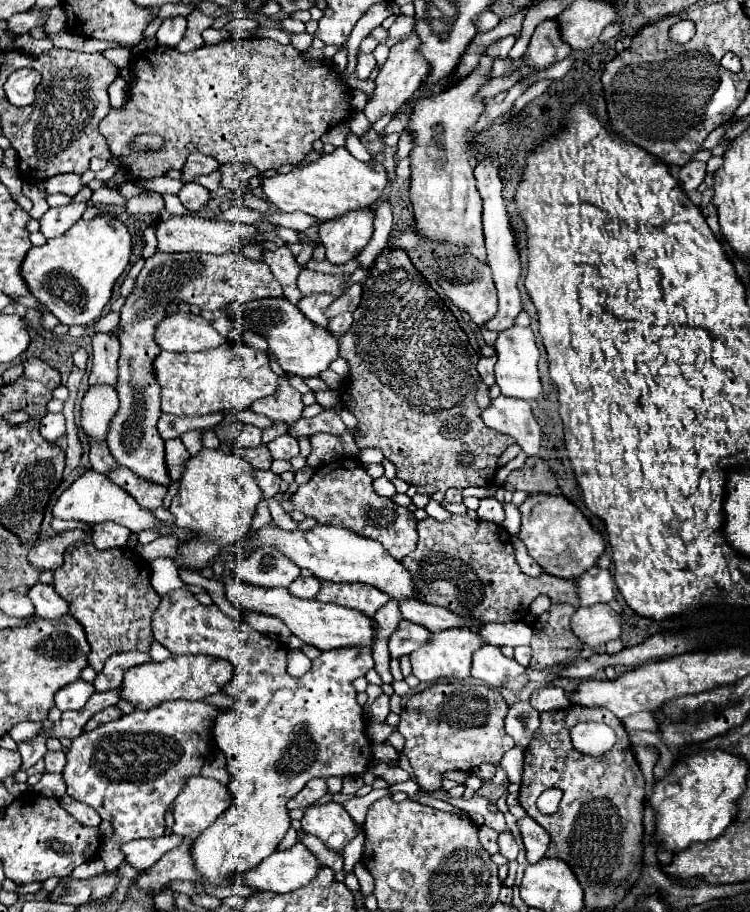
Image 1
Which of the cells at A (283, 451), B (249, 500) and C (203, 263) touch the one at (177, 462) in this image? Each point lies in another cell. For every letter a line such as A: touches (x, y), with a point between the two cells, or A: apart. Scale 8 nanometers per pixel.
A: apart
B: touches (183, 467)
C: touches (165, 463)

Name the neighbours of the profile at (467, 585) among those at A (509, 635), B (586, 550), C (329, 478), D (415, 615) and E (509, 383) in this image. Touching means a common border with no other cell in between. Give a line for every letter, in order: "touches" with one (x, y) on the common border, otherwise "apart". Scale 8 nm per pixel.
A: touches (502, 622)
B: touches (558, 577)
C: touches (416, 543)
D: touches (443, 607)
E: apart

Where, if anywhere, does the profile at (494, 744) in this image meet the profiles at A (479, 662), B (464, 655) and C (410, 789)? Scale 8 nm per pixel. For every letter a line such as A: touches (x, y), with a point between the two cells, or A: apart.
A: touches (485, 684)
B: touches (452, 679)
C: touches (418, 785)

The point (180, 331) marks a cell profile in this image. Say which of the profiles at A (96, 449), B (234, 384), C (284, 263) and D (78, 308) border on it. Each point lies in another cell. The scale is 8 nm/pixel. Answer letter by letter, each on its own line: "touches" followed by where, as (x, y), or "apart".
A: apart
B: touches (193, 351)
C: apart
D: apart

